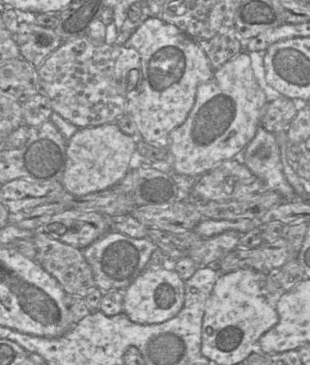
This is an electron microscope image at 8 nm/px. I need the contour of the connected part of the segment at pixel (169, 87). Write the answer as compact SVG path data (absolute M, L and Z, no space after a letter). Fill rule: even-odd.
M156 16L148 17L143 21L123 46L134 48L141 56L138 61L140 74L138 72L137 85L133 90L127 90L126 114L136 124L138 138L155 146L167 148L170 132L184 123L194 105L198 85L207 82L214 70L198 44L175 25L168 24Z

